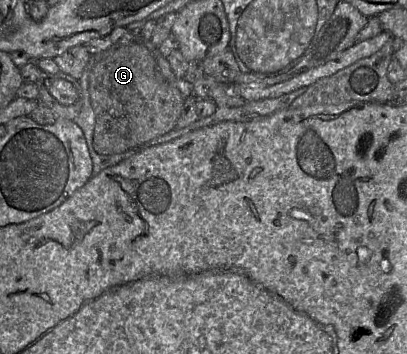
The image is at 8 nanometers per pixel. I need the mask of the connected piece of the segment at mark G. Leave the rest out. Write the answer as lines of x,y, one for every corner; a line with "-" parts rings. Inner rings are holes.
142,40
117,48
111,55
96,64
89,75
89,94
95,113
93,148
100,155
114,155
129,149
143,149
144,144
175,129
181,115
185,97
170,85
157,69
155,48

